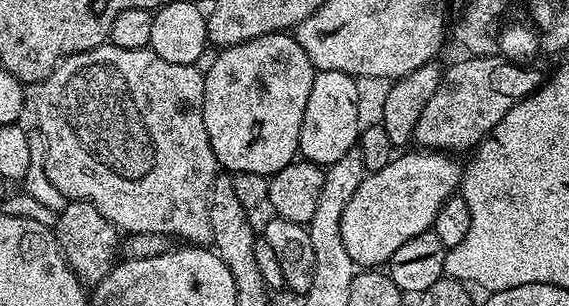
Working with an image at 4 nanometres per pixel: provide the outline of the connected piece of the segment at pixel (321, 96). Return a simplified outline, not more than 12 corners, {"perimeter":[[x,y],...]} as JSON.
{"perimeter":[[320,70],[300,156],[327,167],[363,128],[358,78]]}

